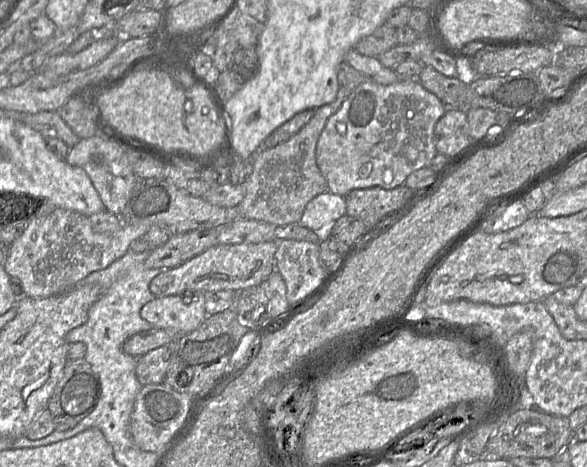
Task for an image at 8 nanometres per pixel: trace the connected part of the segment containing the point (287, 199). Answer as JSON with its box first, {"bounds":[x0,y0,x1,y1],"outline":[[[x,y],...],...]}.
{"bounds":[238,86,351,226],"outline":[[[340,86],[335,100],[315,109],[309,122],[297,134],[254,155],[252,173],[245,181],[246,193],[238,205],[238,218],[254,219],[274,226],[298,223],[308,202],[329,191],[316,163],[316,145],[327,120],[340,108],[351,91]]]}

